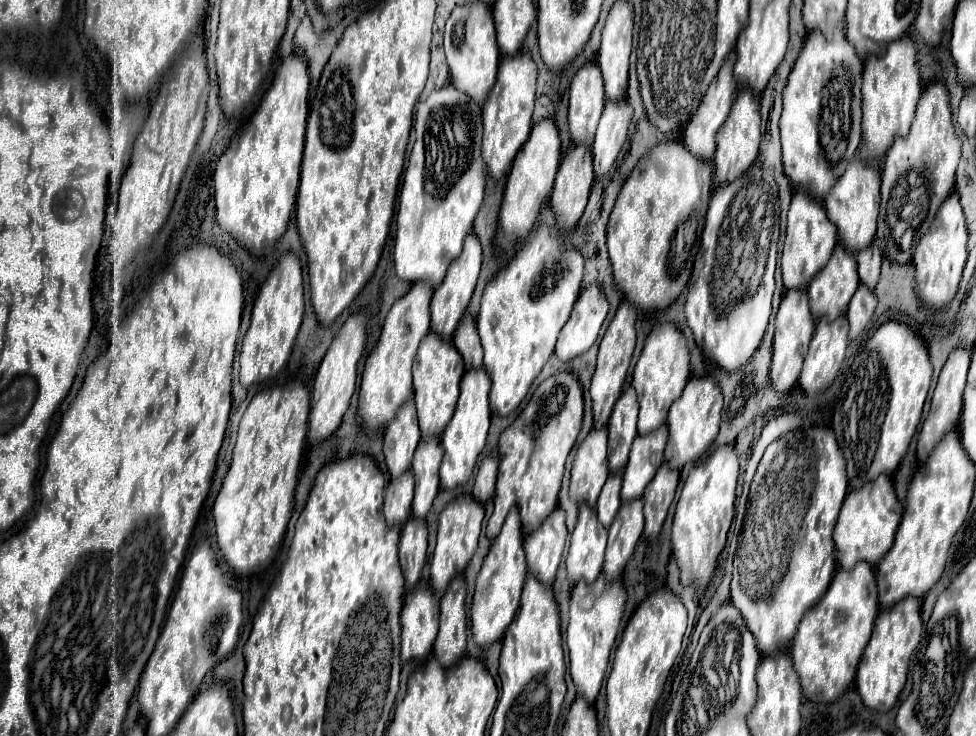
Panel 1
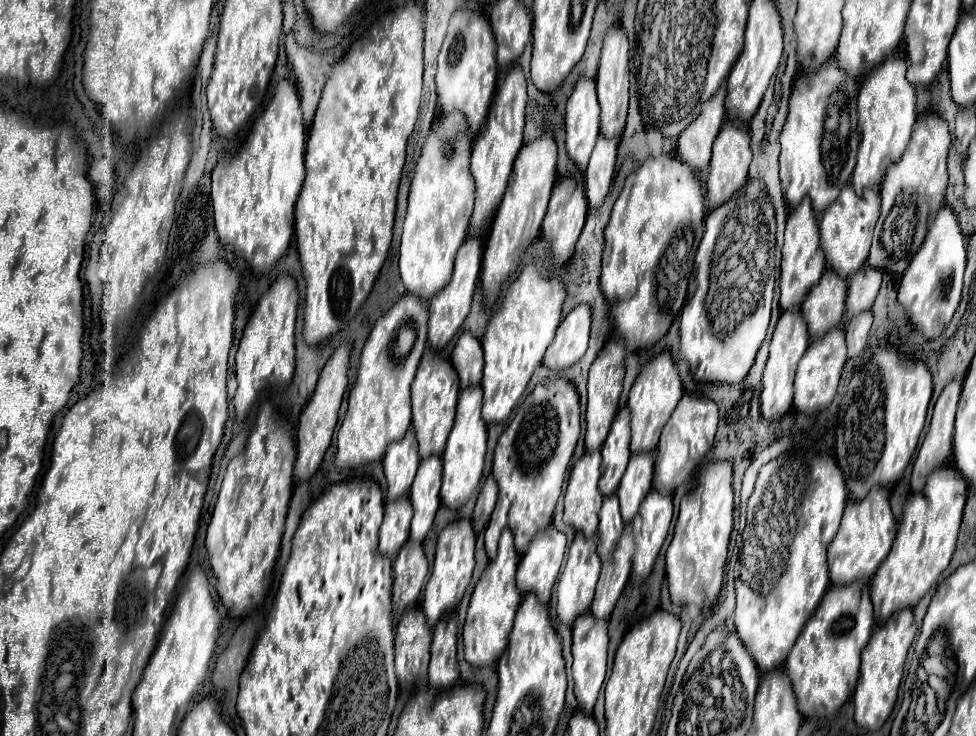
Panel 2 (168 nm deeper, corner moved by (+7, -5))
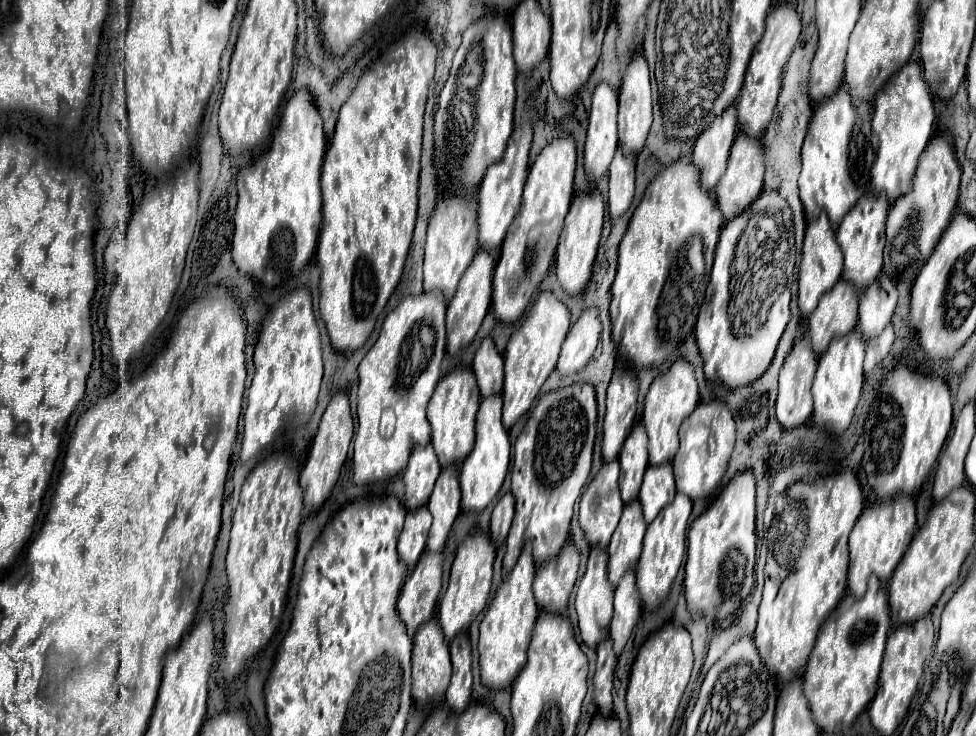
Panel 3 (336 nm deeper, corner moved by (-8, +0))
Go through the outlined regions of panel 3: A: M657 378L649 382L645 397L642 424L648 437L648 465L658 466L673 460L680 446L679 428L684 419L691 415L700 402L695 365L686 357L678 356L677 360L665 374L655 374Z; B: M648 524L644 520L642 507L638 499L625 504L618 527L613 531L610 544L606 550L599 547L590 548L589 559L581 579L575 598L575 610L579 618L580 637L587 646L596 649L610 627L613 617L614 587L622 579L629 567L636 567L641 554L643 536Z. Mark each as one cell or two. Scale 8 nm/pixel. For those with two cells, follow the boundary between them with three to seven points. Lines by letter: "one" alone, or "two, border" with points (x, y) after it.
A: one
B: two, border (606, 550), (608, 555), (606, 574), (609, 583), (613, 587)

